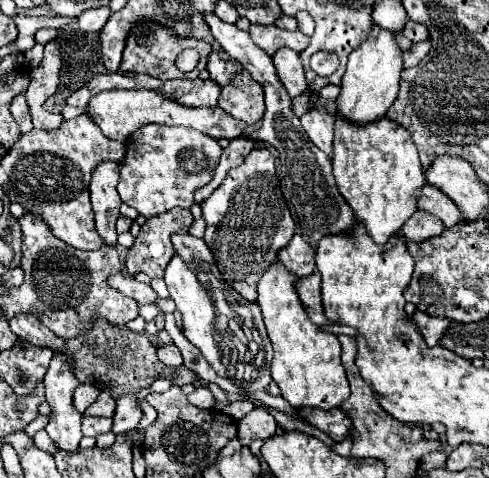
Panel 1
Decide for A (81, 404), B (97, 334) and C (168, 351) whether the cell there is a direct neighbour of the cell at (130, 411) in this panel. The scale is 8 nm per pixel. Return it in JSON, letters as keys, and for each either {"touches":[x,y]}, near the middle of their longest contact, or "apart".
{"A":"apart","B":{"touches":[126,393]},"C":"apart"}

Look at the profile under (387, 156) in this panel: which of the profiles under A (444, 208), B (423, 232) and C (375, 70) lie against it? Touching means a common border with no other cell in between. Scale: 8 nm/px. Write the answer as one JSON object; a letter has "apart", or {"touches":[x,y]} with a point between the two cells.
{"A":{"touches":[418,196]},"B":{"touches":[407,219]},"C":{"touches":[358,123]}}

